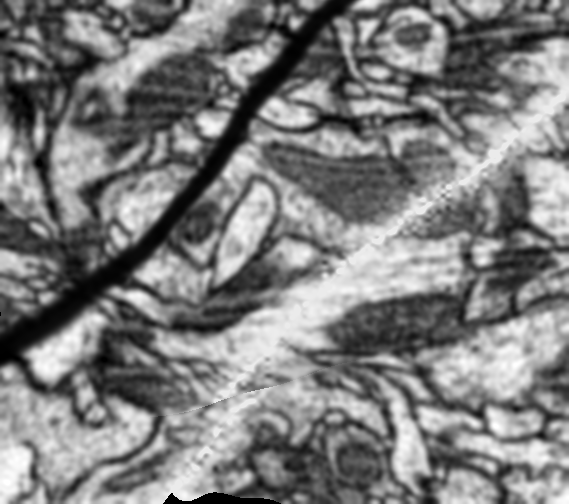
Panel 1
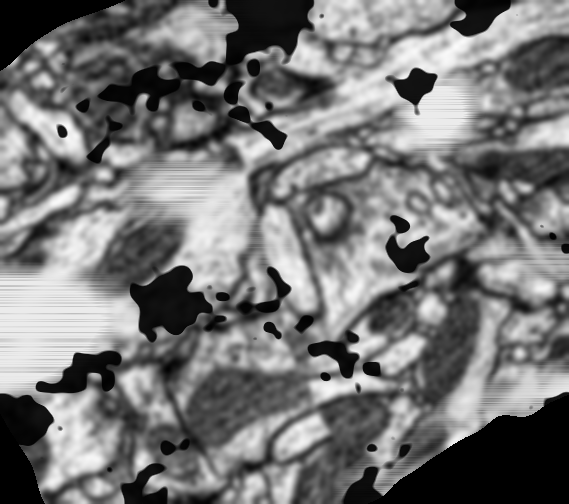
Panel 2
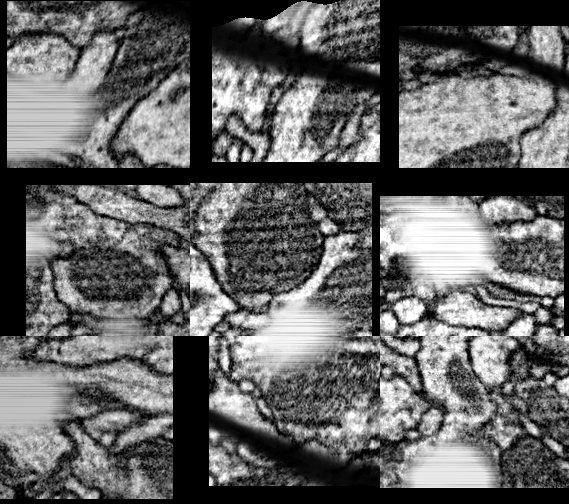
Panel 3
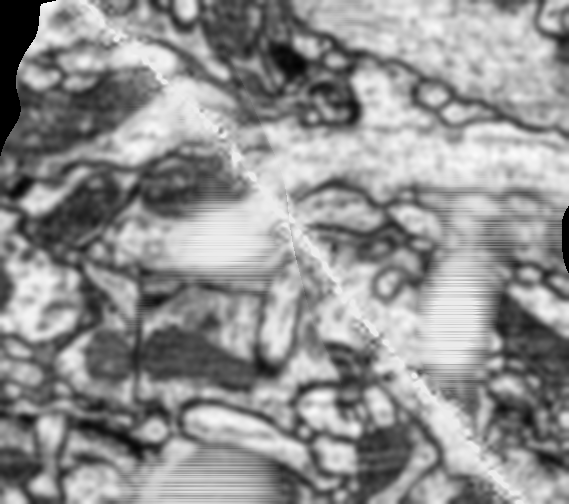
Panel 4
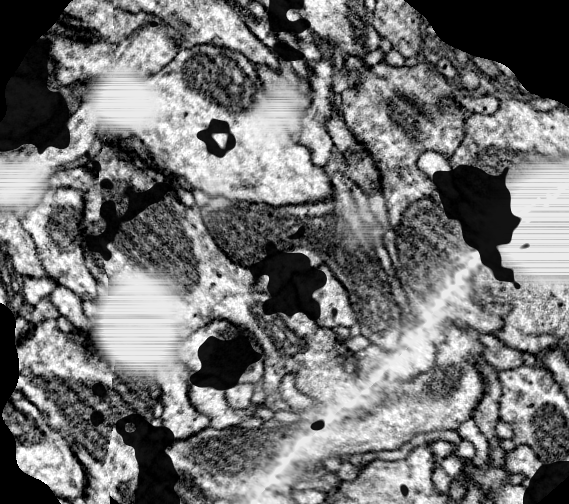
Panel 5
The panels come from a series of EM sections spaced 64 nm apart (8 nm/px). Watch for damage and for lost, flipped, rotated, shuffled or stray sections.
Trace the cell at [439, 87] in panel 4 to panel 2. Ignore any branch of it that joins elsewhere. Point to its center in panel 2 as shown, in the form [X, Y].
[341, 52]

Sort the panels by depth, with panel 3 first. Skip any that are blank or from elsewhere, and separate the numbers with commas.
3, 5, 1, 2, 4

